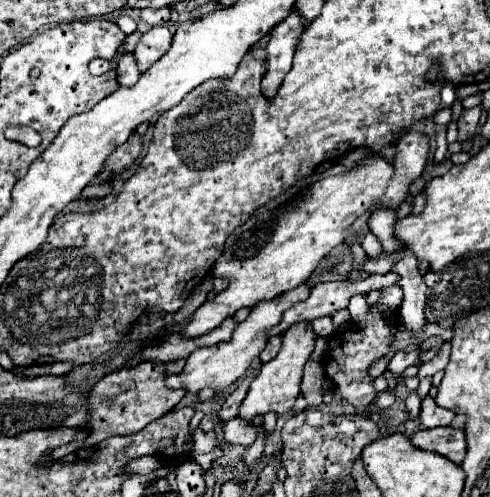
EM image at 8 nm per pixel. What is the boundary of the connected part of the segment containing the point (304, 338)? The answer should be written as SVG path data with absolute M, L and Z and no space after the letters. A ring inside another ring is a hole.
M296 322L292 328L286 330L282 336L282 348L274 360L262 366L258 376L252 380L248 396L244 398L240 406L240 418L252 422L256 414L266 414L266 412L276 412L276 414L286 414L292 410L298 394L300 394L300 382L302 382L302 370L304 364L310 360L310 354L314 350L316 342L316 332L312 330L310 322Z

